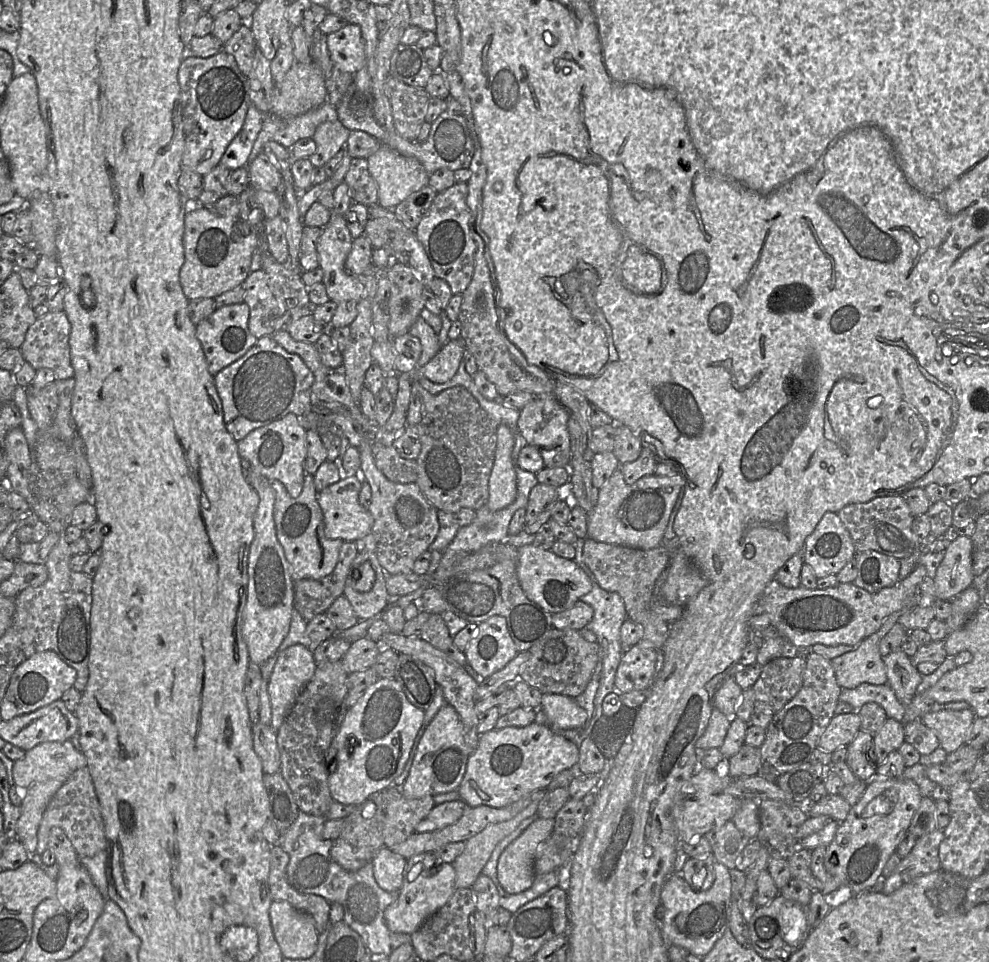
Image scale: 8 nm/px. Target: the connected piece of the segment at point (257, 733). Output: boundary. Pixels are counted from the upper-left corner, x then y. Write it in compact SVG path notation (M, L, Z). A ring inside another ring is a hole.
M257 722L252 724L253 749L262 763L264 774L273 774L281 770L280 752L277 744L277 732L270 725Z

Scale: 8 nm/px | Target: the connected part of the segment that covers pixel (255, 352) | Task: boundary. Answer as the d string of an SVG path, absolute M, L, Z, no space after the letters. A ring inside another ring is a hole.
M271 336L258 338L241 358L214 376L227 431L238 442L251 431L289 413L303 417L312 405L314 380L313 372L300 356L285 350Z

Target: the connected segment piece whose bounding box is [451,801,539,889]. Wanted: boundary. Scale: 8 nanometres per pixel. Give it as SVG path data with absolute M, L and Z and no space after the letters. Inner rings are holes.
M538 802L530 803L508 821L487 826L465 842L463 852L451 863L455 870L455 889L472 889L495 846L512 833L522 821L536 814Z

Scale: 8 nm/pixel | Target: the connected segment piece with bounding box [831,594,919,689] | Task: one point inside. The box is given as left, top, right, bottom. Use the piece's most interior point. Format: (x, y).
(864, 664)

